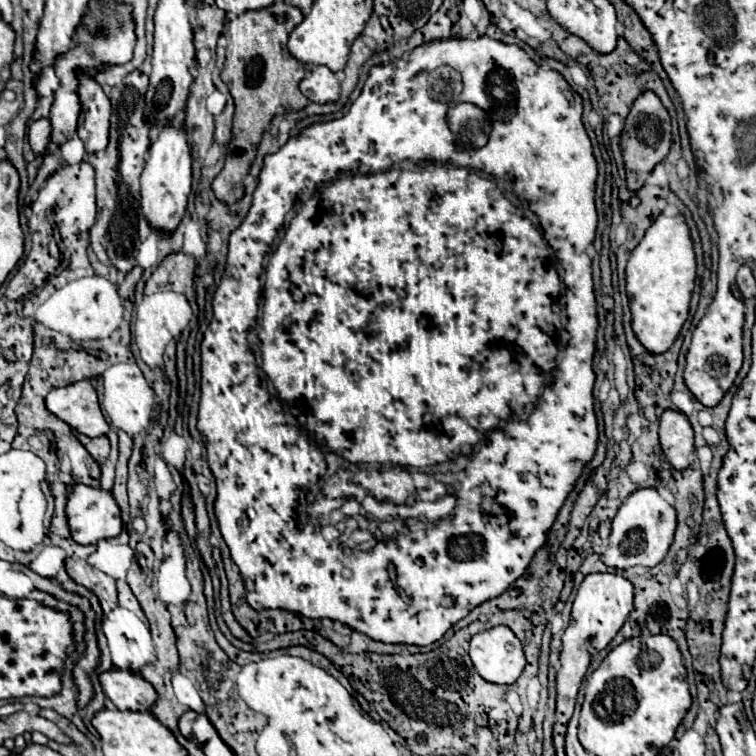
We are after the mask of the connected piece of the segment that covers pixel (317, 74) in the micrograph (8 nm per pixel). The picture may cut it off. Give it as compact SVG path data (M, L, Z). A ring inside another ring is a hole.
M326 66L312 68L310 76L300 82L300 90L308 100L316 104L338 102L340 98L340 82L336 80L334 72Z

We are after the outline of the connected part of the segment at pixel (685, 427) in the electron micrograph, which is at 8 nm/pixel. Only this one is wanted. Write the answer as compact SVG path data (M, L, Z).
M666 410L660 416L660 446L674 470L688 468L694 454L694 430L682 412Z

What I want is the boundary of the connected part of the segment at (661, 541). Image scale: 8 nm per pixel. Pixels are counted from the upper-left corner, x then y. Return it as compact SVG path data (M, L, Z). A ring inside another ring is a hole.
M640 488L638 492L630 494L624 504L620 506L618 514L612 520L612 532L608 536L608 546L600 554L600 560L618 570L628 570L636 564L642 566L656 566L668 552L676 530L676 510L660 498L658 490L654 488Z

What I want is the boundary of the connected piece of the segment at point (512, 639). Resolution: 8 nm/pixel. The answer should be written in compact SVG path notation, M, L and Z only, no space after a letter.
M494 626L472 636L468 652L476 672L494 684L514 684L526 666L522 644L508 626Z

